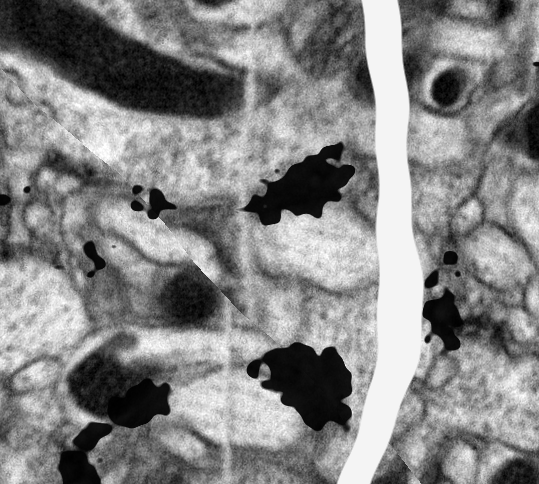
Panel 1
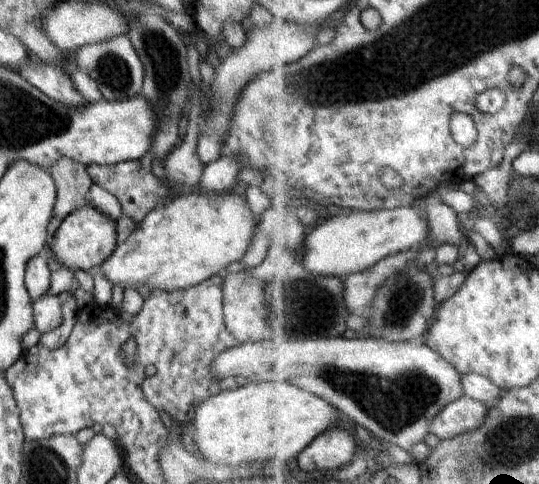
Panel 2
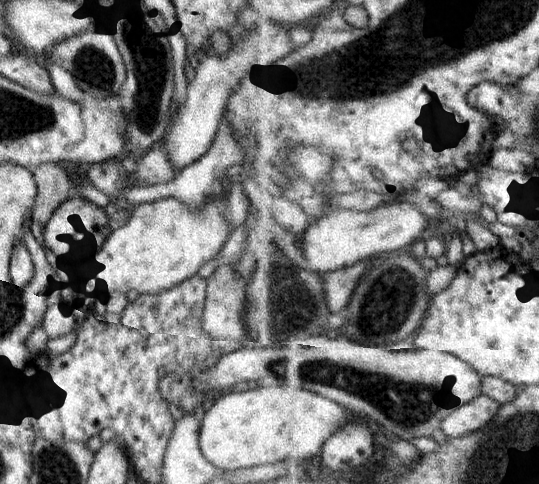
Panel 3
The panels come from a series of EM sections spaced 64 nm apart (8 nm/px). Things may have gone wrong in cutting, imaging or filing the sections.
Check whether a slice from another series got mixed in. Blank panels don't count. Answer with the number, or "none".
none

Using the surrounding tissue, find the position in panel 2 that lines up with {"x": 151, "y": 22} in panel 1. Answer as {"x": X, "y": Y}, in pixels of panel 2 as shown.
{"x": 374, "y": 12}

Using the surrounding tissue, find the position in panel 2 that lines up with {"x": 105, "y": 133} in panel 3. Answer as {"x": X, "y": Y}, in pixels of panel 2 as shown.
{"x": 120, "y": 135}

